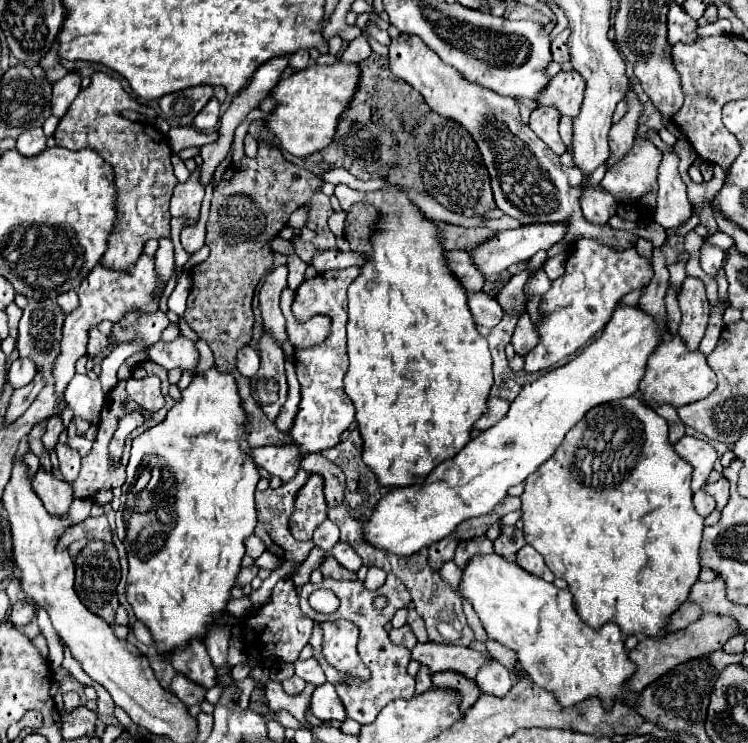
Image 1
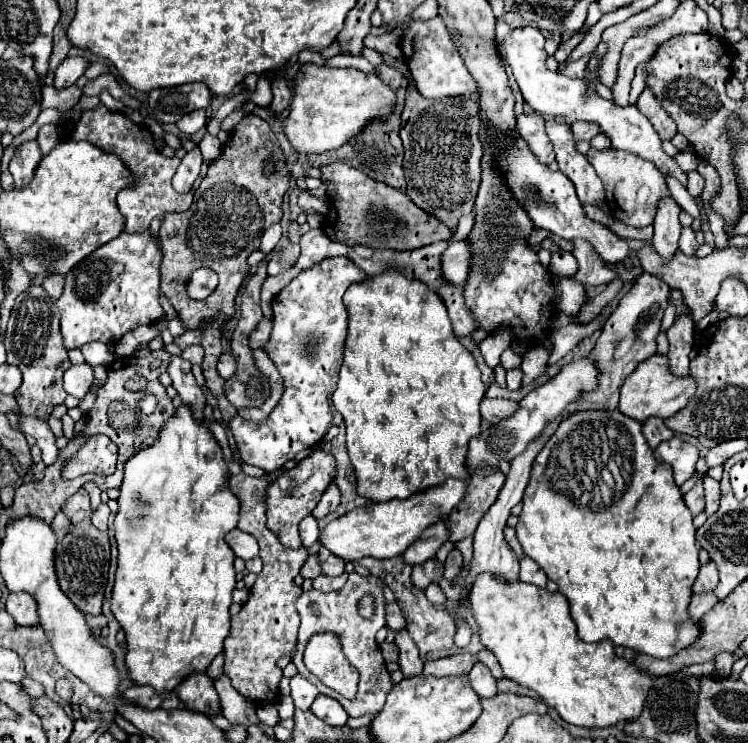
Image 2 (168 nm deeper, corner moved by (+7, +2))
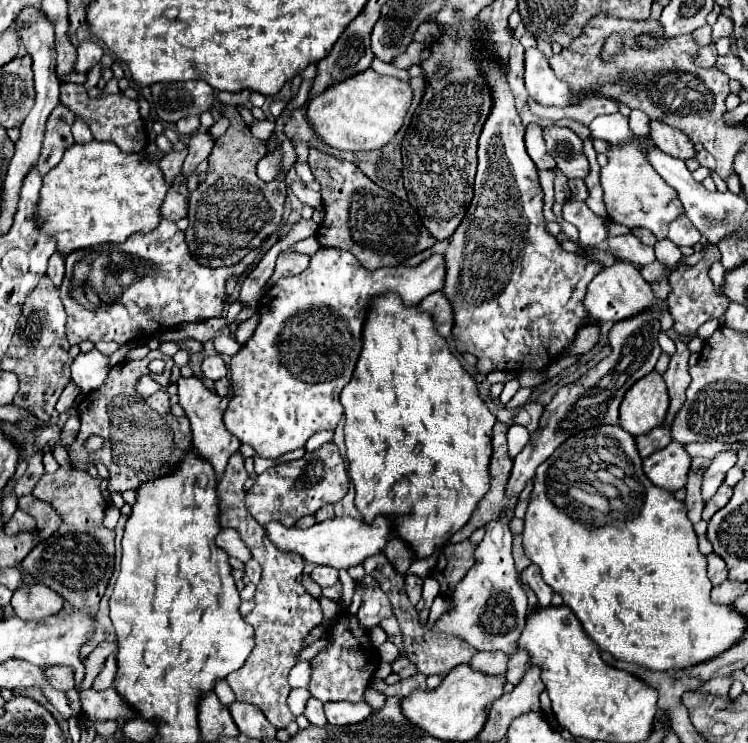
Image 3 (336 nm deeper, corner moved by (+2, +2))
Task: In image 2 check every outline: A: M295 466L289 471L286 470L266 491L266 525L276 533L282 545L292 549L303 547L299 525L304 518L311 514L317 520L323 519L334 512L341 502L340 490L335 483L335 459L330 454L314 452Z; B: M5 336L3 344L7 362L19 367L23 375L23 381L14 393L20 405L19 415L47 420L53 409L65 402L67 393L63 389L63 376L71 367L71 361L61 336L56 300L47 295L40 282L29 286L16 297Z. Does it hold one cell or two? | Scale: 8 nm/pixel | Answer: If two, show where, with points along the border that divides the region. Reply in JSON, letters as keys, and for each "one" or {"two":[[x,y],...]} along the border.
{"A":{"two":[[334,481],[332,480],[323,490],[311,513]]},"B":"one"}

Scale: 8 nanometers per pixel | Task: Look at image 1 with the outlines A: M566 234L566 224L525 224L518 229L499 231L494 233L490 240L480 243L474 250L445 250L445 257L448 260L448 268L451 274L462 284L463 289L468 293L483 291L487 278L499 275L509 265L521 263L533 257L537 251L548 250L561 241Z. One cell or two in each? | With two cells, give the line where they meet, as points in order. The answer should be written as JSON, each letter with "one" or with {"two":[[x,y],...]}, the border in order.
{"A":{"two":[[470,252],[473,263],[486,278]]}}

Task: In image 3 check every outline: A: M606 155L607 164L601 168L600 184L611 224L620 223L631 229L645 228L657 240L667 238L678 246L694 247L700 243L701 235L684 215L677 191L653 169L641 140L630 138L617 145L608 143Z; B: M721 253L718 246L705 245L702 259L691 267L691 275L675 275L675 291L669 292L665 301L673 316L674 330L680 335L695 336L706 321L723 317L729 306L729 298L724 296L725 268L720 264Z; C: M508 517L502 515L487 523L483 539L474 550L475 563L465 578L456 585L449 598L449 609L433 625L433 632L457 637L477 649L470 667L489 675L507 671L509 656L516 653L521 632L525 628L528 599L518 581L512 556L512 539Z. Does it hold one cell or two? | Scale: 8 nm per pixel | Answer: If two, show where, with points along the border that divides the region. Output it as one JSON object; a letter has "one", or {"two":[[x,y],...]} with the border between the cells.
{"A":{"two":[[683,215],[681,214],[668,225],[667,237]]},"B":{"two":[[719,262],[716,261],[709,268],[707,274],[713,288],[723,296]]},"C":{"two":[[478,651],[499,649],[508,656]]}}

